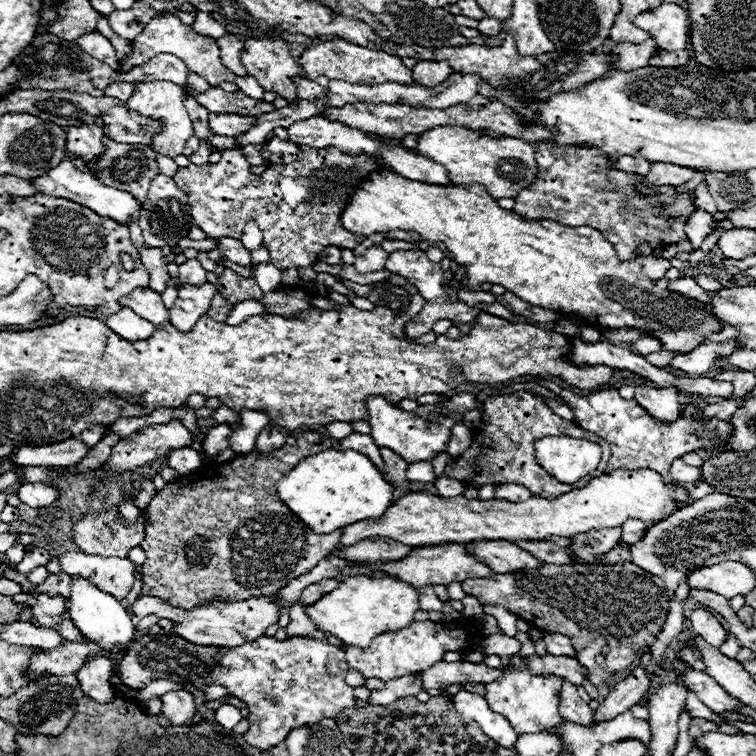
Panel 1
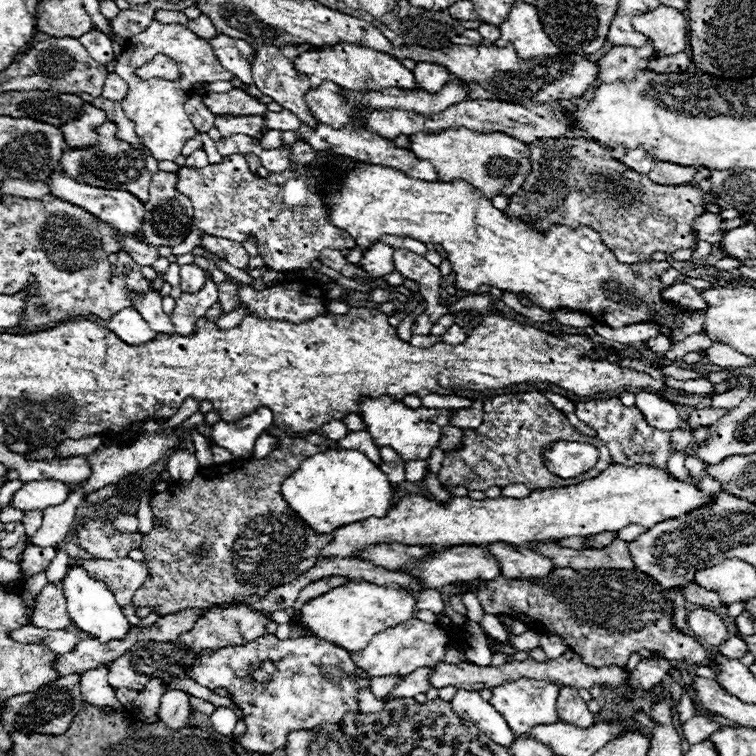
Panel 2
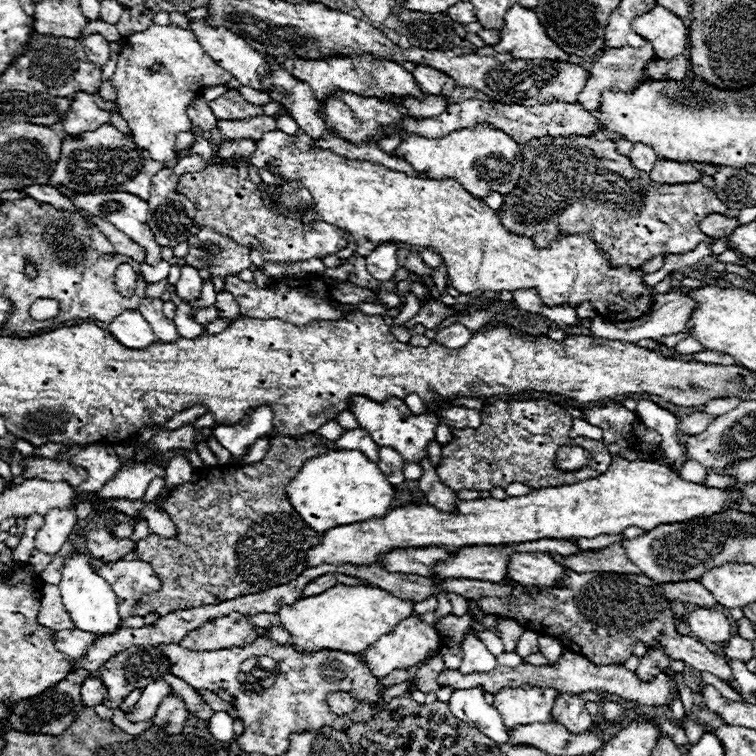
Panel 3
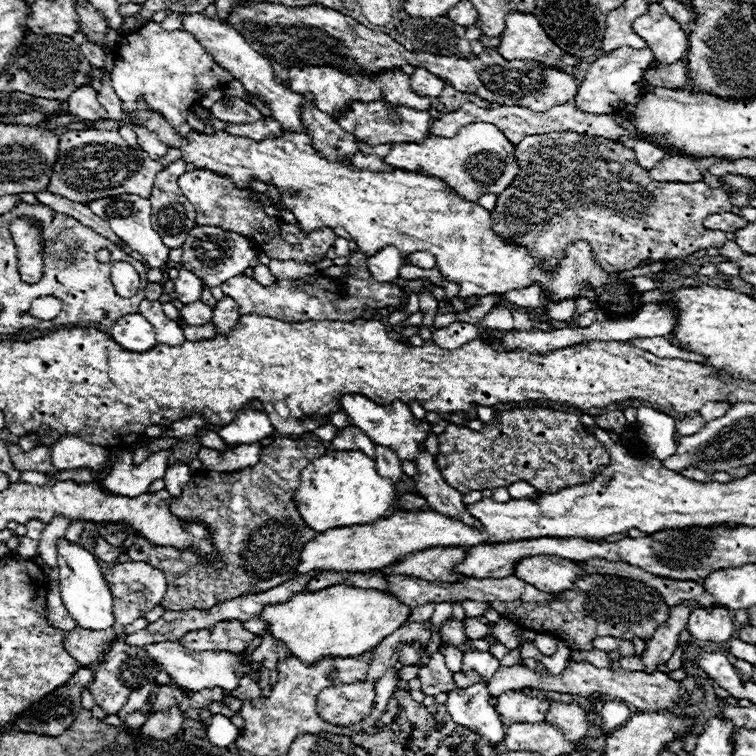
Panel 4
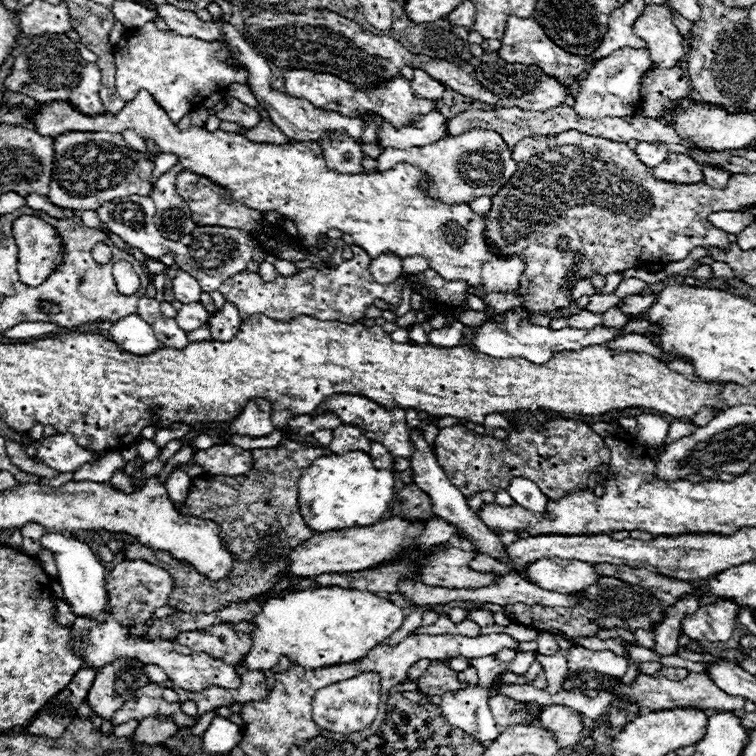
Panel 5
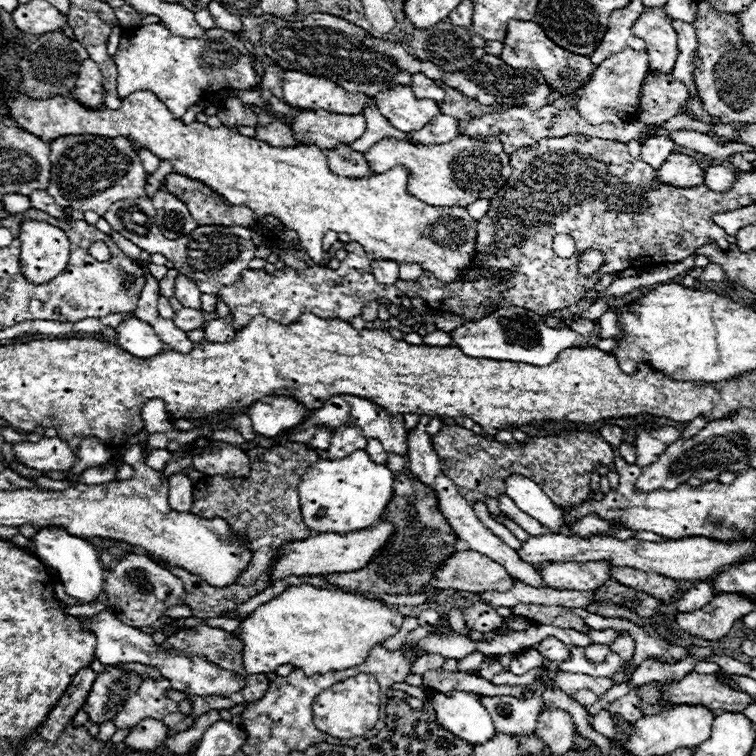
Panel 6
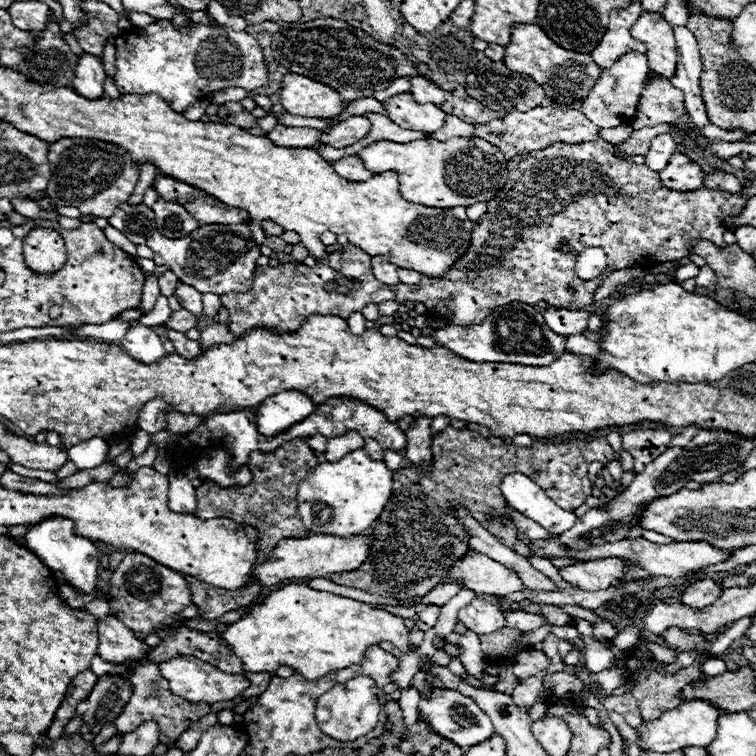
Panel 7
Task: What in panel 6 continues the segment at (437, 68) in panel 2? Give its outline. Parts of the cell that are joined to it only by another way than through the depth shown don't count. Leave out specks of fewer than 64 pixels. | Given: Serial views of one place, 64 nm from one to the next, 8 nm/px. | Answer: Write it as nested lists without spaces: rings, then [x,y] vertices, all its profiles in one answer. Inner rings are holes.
[[[416,72],[412,76],[412,92],[416,98],[420,100],[434,100],[434,102],[442,102],[444,100],[444,90],[438,82],[430,80],[428,76],[424,76],[422,72]]]

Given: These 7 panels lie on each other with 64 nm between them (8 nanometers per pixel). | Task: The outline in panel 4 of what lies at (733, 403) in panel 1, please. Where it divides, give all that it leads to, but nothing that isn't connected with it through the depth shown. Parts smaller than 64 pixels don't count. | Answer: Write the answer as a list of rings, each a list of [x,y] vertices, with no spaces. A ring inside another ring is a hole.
[[[696,412],[696,414],[686,416],[684,420],[678,420],[678,422],[676,422],[676,434],[678,434],[678,436],[694,434],[694,432],[698,432],[702,426],[706,426],[706,420]]]

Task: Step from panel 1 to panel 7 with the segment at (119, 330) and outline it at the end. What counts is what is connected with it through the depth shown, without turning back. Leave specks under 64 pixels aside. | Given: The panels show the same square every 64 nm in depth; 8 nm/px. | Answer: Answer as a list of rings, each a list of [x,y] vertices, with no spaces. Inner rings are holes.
[[[134,322],[130,326],[130,330],[126,332],[126,336],[120,340],[120,346],[136,360],[144,362],[144,364],[152,364],[156,360],[160,360],[162,356],[166,356],[166,350],[160,342],[160,336],[144,324]]]

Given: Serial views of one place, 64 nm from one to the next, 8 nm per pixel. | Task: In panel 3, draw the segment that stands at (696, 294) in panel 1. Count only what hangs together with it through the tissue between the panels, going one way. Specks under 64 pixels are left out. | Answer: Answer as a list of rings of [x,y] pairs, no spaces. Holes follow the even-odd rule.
[[[674,288],[672,292],[666,294],[658,294],[654,308],[646,314],[640,316],[638,320],[626,322],[626,324],[606,324],[606,320],[602,318],[594,318],[590,332],[596,338],[606,338],[606,340],[618,340],[618,342],[632,342],[636,344],[638,340],[648,340],[648,338],[660,338],[660,336],[670,336],[670,334],[678,334],[686,330],[686,322],[690,320],[690,316],[694,314],[694,310],[698,308],[698,302],[694,298],[690,298],[690,292],[686,288]]]

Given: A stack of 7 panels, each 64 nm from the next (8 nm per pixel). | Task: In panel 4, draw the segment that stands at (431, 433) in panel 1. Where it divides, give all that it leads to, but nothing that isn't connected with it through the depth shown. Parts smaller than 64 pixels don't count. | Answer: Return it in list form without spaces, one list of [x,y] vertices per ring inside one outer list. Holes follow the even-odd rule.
[[[344,396],[342,410],[350,416],[350,420],[356,428],[362,428],[366,432],[366,436],[370,436],[370,440],[374,440],[374,444],[394,450],[400,460],[414,462],[418,458],[420,446],[424,444],[424,440],[428,438],[428,434],[432,430],[432,426],[428,422],[416,420],[412,416],[412,412],[408,410],[408,404],[404,404],[400,400],[394,400],[394,404],[388,404],[388,406],[380,406],[380,404],[374,404],[366,396]]]

